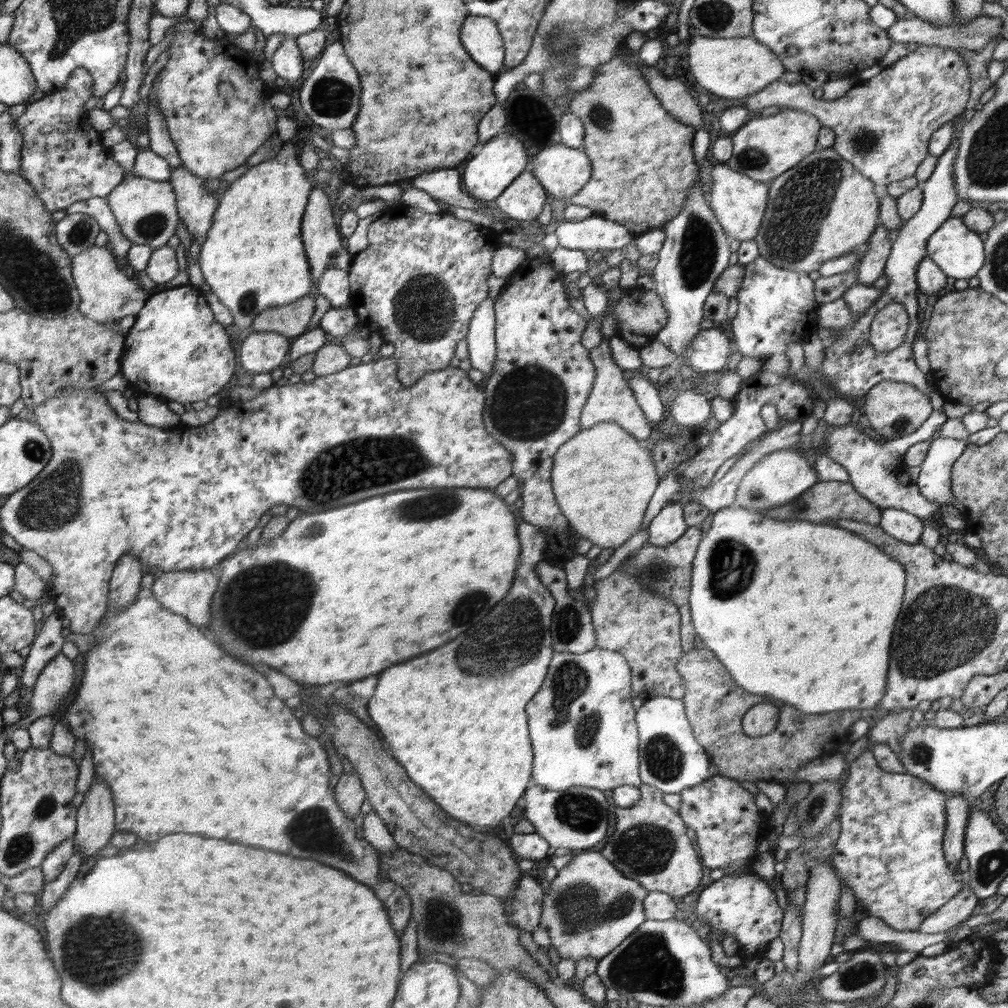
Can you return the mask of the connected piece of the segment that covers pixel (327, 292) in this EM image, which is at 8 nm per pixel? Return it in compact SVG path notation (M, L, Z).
M328 268L320 277L318 294L329 300L334 308L350 307L352 290L350 290L349 272Z

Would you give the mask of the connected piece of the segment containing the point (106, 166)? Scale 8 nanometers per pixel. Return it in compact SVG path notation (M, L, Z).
M78 69L69 78L65 88L56 93L44 95L42 99L27 105L26 111L16 120L16 127L22 133L24 146L21 149L20 175L25 178L45 209L56 212L68 208L78 200L107 198L124 181L122 172L114 170L112 160L84 160L90 148L96 144L96 130L84 129L87 114L84 104L92 96L92 77L86 69Z

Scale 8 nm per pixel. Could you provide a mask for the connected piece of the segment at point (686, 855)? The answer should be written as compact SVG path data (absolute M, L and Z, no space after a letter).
M642 783L641 797L631 807L616 807L616 828L600 854L627 878L639 882L647 891L665 892L682 898L702 882L696 844L686 833L682 817L664 801L664 793L655 786Z

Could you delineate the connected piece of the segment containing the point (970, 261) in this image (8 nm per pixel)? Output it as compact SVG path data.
M950 217L943 222L926 243L927 256L944 274L956 280L972 279L982 269L985 262L984 243L979 233L970 230L961 217Z

